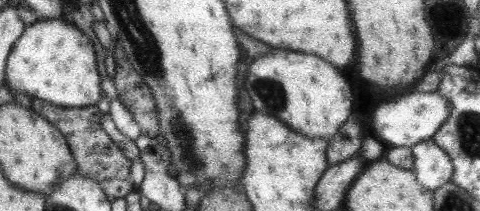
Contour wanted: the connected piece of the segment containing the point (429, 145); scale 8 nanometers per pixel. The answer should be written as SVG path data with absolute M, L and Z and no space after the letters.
M431 139L419 141L410 150L413 156L413 167L410 170L421 187L433 191L445 181L450 181L453 173L451 160Z

